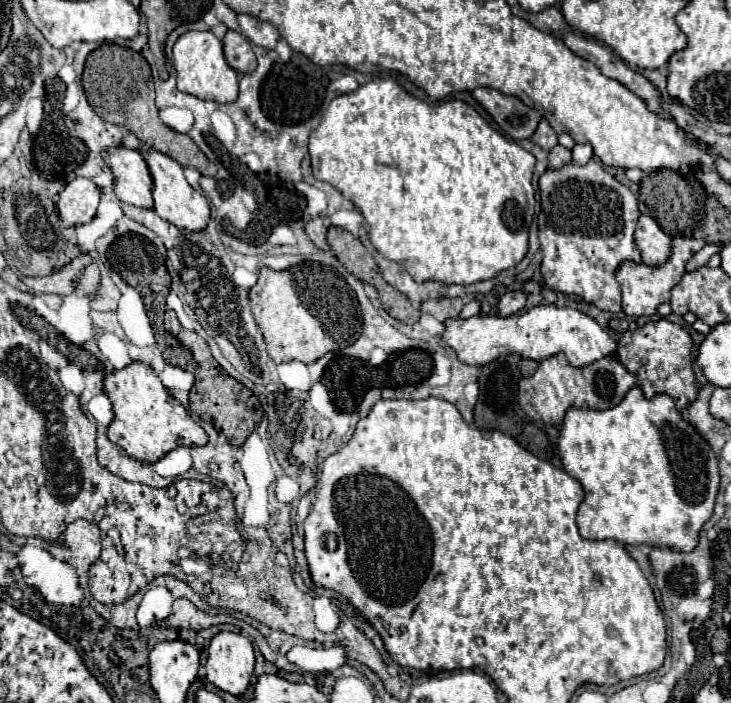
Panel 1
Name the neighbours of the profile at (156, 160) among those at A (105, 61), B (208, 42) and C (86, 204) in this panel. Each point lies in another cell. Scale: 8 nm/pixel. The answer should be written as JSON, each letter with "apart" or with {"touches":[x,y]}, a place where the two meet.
{"A":{"touches":[166,154]},"B":"apart","C":"apart"}

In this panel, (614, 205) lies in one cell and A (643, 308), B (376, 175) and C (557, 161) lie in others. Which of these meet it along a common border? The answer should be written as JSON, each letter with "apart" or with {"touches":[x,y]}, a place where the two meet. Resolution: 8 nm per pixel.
{"A":{"touches":[619,282]},"B":{"touches":[537,198]},"C":{"touches":[560,167]}}

